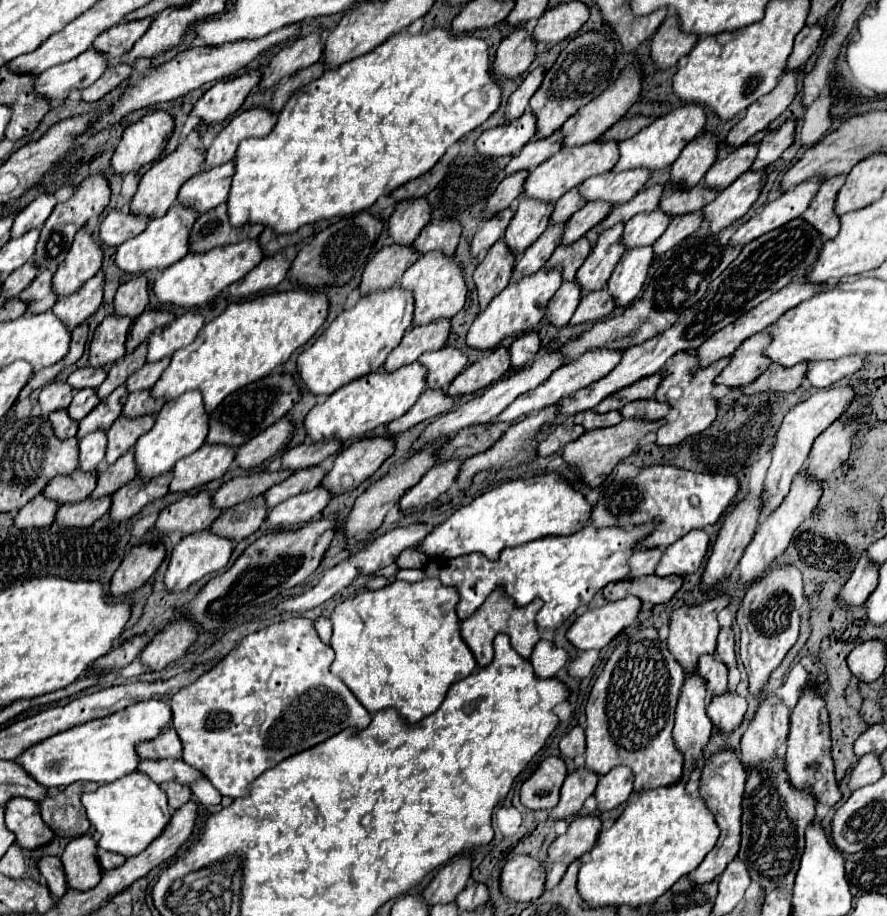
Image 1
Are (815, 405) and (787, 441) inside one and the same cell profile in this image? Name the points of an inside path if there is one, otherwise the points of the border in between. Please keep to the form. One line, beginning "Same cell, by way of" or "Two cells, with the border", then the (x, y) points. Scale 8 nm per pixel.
Same cell, by way of (800, 425)

